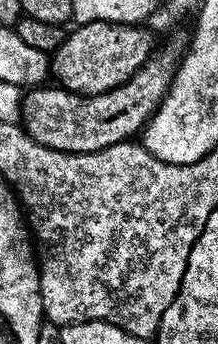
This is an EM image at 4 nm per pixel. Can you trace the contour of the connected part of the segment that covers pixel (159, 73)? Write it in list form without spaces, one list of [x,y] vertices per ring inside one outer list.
[[[187,35],[174,37],[165,52],[157,51],[122,86],[102,94],[83,96],[59,86],[29,87],[20,102],[24,131],[34,142],[59,152],[97,152],[139,137],[170,90],[189,43]]]

